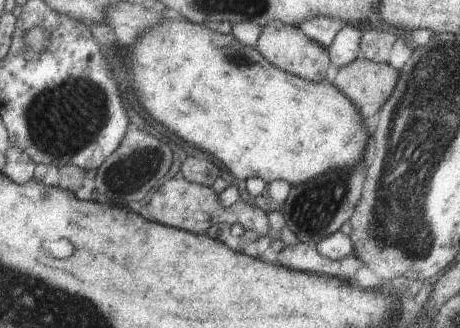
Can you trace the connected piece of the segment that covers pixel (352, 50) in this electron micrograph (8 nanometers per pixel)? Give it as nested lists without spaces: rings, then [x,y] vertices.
[[[343,24],[338,29],[333,41],[326,47],[330,63],[340,68],[354,59],[361,58],[360,37],[362,31],[350,24]]]

